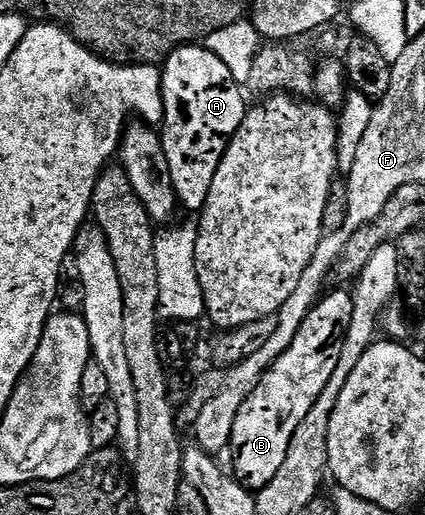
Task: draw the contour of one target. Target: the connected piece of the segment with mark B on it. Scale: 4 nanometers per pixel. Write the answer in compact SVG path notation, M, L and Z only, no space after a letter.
M339 288L343 290L335 290L324 293L316 302L314 308L309 312L309 316L305 316L305 324L301 324L301 328L297 332L297 336L293 336L293 344L289 344L289 348L285 348L285 352L279 357L279 359L271 365L261 376L260 382L257 384L257 388L252 392L244 402L244 406L237 414L236 422L232 424L232 436L229 447L229 455L231 454L231 462L235 465L233 469L233 476L246 490L252 492L258 492L265 488L265 484L269 484L269 480L273 480L273 476L277 476L277 472L281 468L281 464L285 464L285 456L289 452L289 444L293 440L293 432L297 432L297 424L301 424L301 420L305 420L305 416L309 416L309 408L313 408L313 404L317 404L317 400L321 396L321 392L325 392L325 384L329 384L329 376L333 376L333 372L337 368L337 360L341 356L343 351L343 341L345 336L349 332L349 324L353 320L353 294L350 289Z

